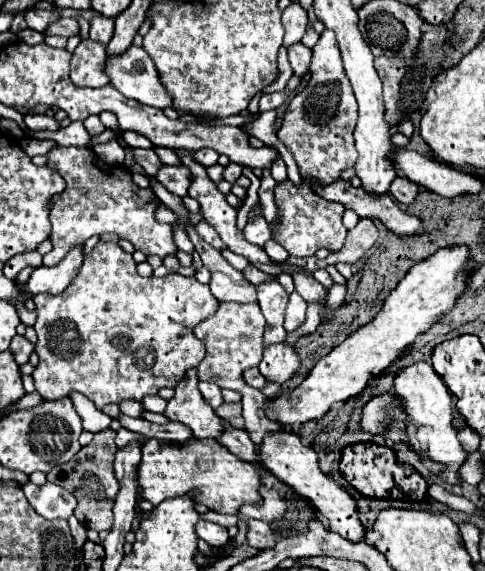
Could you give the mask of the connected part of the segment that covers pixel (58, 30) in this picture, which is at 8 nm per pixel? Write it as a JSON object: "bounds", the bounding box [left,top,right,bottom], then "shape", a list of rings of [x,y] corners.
{"bounds":[44,18,78,38],"shape":[[[72,18],[56,20],[56,22],[52,22],[52,24],[46,28],[44,36],[54,36],[54,34],[58,34],[58,36],[66,36],[66,38],[72,36],[72,34],[78,34],[78,22],[72,20]]]}

